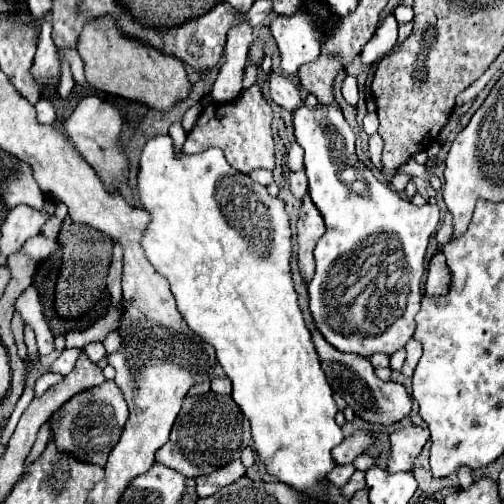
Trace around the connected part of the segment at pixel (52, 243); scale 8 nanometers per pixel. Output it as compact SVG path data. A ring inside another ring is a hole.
M38 234L29 238L20 249L21 252L28 252L38 261L43 261L54 255L58 248L57 240L46 238L42 234Z

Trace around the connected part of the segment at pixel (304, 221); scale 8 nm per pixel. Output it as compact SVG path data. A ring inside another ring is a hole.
M304 196L304 204L300 208L300 220L298 220L298 266L300 266L300 276L304 284L310 284L314 276L314 246L316 242L324 236L324 220L318 212L318 208Z

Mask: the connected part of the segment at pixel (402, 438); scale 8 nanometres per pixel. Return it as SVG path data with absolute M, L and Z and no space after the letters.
M408 426L390 434L390 458L388 458L388 472L412 470L414 460L418 458L420 450L428 442L430 432L420 426Z

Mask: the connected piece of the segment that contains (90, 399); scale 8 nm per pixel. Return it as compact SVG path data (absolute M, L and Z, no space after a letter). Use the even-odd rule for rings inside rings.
M106 380L100 386L78 392L50 416L50 438L56 440L54 444L60 452L68 452L80 462L100 464L104 468L110 450L116 446L122 434L126 418L128 408L122 390L114 380Z

